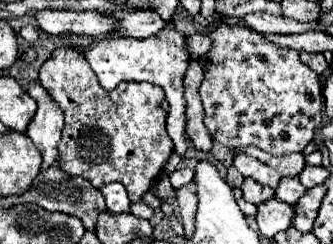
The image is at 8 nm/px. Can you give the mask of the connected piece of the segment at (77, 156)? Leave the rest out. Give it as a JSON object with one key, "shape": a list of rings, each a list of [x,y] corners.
{"shape":[[[56,49],[52,57],[40,69],[40,85],[50,93],[50,97],[58,103],[64,113],[64,129],[60,149],[60,167],[70,177],[84,177],[96,189],[118,181],[126,187],[130,201],[140,201],[140,197],[150,189],[152,181],[162,173],[164,163],[172,153],[172,141],[166,133],[166,113],[160,107],[164,93],[160,87],[150,83],[120,83],[116,89],[106,91],[98,85],[94,71],[88,61],[74,49]]]}

